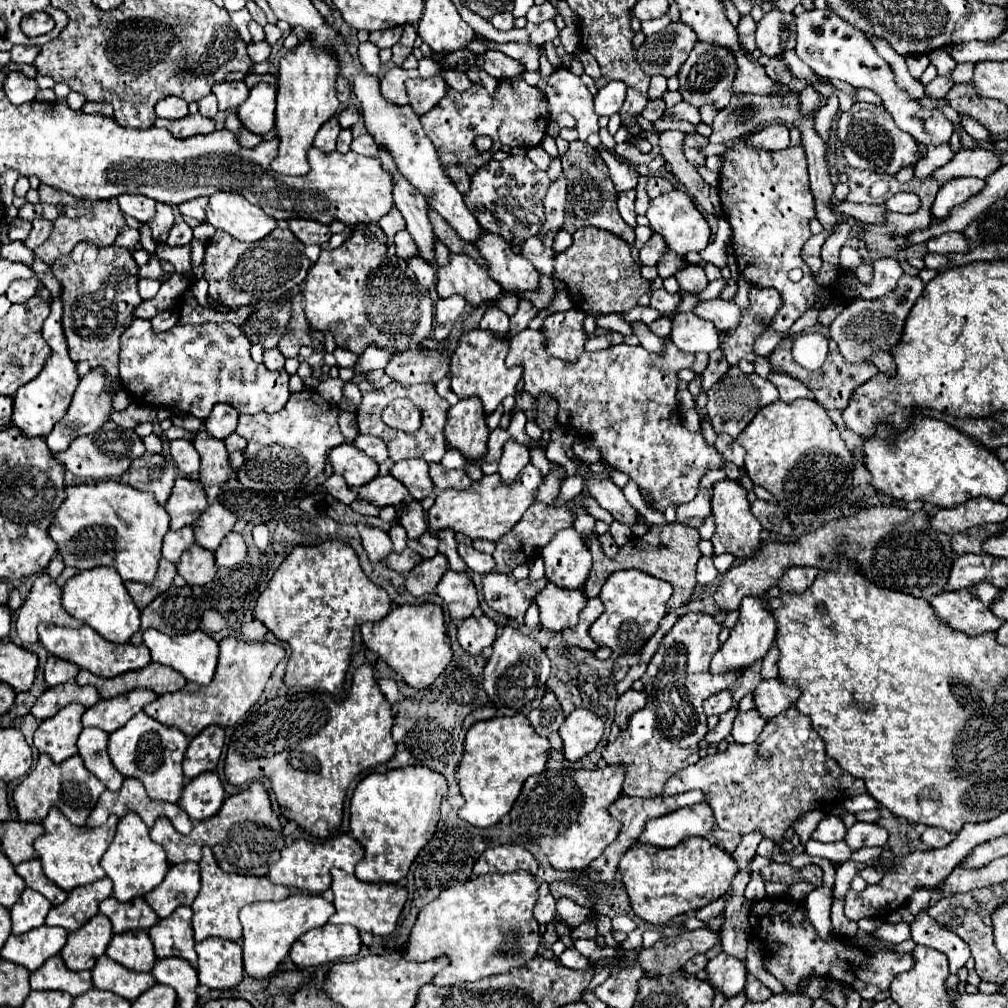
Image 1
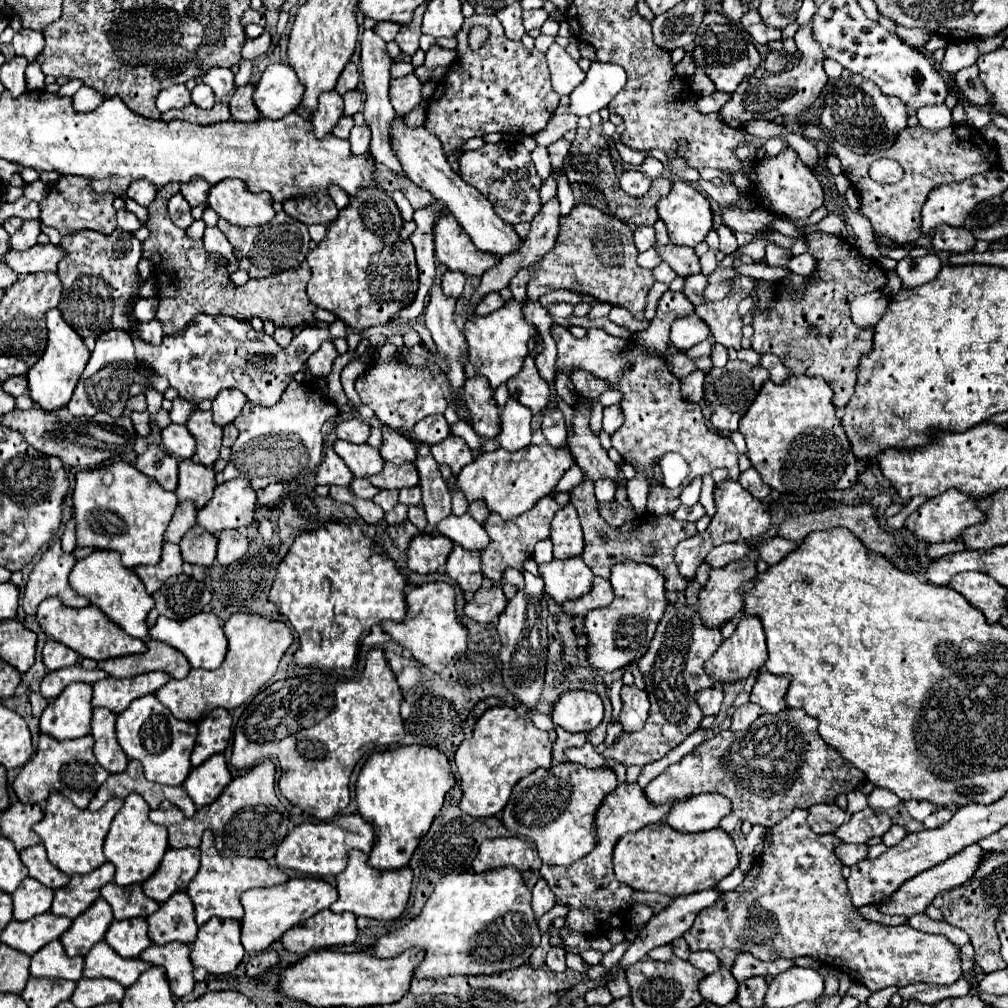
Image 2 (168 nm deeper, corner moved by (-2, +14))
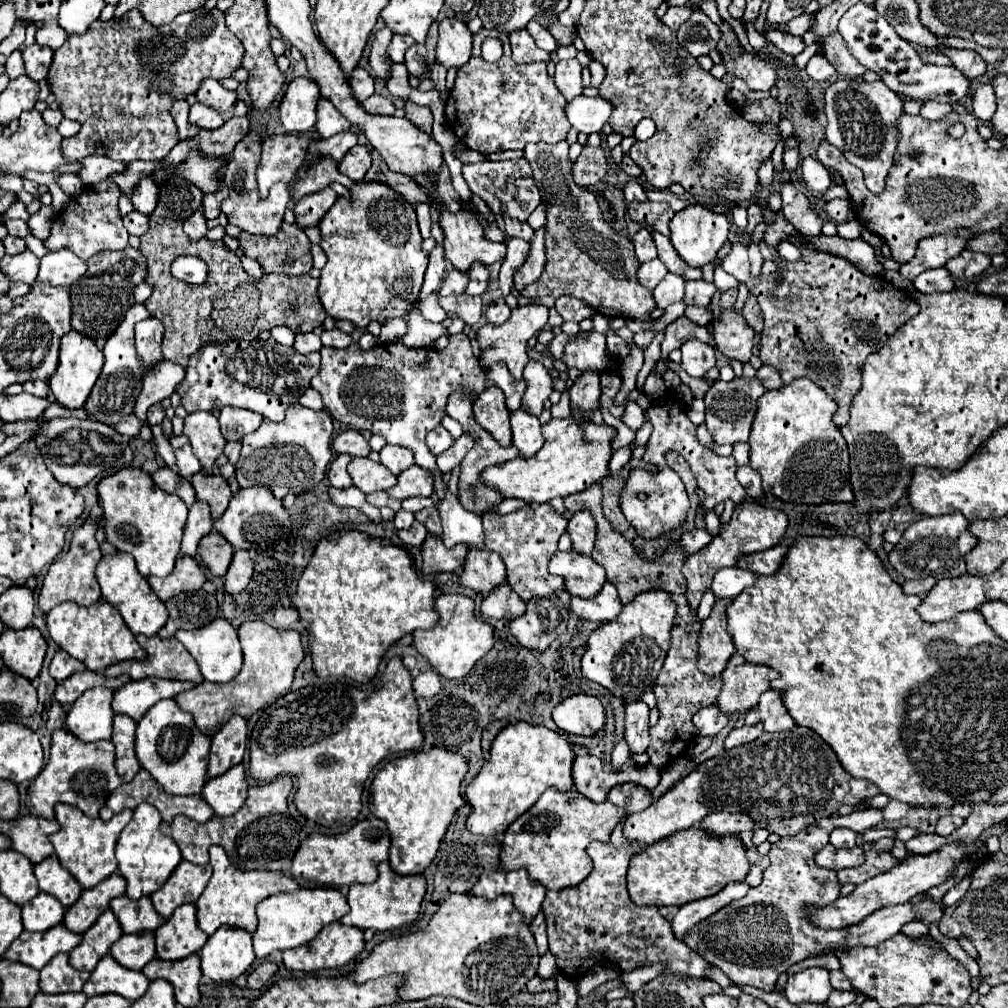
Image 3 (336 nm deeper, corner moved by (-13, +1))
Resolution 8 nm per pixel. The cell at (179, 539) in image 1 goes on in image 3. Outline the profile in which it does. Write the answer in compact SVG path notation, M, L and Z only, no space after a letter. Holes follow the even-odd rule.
M196 501L188 511L188 521L186 521L186 527L184 527L184 537L182 537L182 553L194 557L198 541L208 531L212 531L210 509L204 501Z

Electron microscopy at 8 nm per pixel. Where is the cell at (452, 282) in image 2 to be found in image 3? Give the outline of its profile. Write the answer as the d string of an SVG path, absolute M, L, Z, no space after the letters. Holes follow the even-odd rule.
M450 269L444 277L444 285L440 287L440 295L462 295L468 285L468 275L460 273L456 269Z

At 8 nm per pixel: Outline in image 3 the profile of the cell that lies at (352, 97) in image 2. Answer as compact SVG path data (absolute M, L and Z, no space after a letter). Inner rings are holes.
M382 95L368 97L366 101L362 101L362 107L366 113L376 113L376 115L394 115L394 111L396 111L394 103Z

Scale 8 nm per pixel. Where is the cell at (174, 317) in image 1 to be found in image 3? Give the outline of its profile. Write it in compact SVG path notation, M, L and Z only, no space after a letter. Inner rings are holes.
M162 359L162 361L156 363L154 367L148 367L146 373L144 373L142 393L140 393L138 401L136 401L136 413L134 413L134 415L136 415L140 421L146 421L146 411L148 411L154 403L160 403L164 397L170 397L170 395L174 393L176 385L178 385L182 379L184 379L184 369L182 369L180 365L176 365L176 363L172 363L172 361Z

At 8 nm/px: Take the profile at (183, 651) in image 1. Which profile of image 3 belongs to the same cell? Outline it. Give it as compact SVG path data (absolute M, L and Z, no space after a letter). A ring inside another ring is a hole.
M216 619L216 621L208 623L204 629L196 629L196 631L176 631L176 639L194 657L194 661L198 663L206 681L226 683L238 675L238 671L242 667L242 651L240 651L240 643L238 643L238 633L226 619Z

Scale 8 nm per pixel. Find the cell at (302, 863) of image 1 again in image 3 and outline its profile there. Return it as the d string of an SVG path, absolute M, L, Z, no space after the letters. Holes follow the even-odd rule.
M368 815L364 821L356 823L352 829L344 833L308 835L294 853L290 873L294 879L308 879L326 887L372 883L378 877L376 865L380 861L388 861L388 847L390 847L390 835L384 821L380 821L374 815Z

